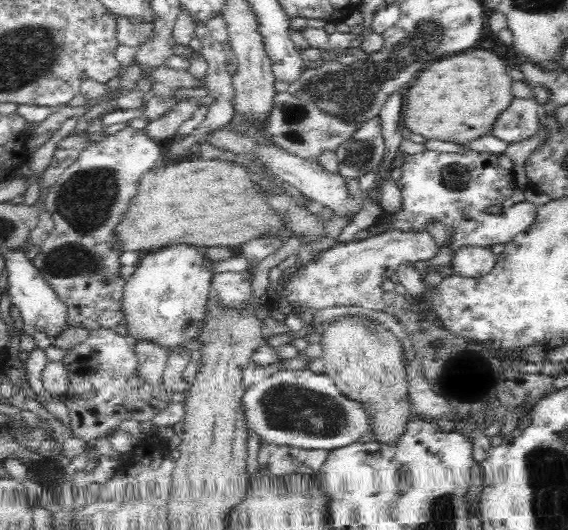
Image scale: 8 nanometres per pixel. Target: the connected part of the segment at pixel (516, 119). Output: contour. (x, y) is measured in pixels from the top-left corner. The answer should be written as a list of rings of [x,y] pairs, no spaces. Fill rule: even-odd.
[[[514,97],[512,103],[497,117],[488,135],[507,144],[530,139],[539,130],[541,109],[534,99]]]

